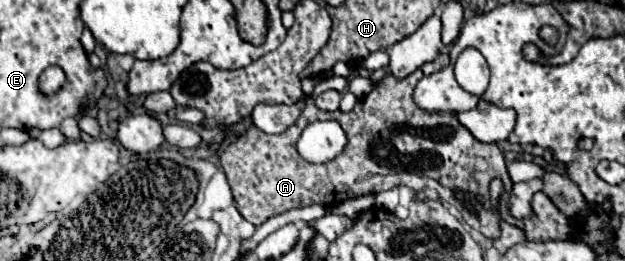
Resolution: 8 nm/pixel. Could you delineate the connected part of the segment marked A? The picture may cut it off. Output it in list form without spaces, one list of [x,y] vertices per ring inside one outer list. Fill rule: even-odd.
[[[442,53],[438,59],[424,63],[402,81],[394,79],[392,73],[386,73],[376,89],[362,97],[348,113],[342,113],[340,109],[324,113],[313,99],[308,99],[294,127],[282,135],[266,135],[258,127],[250,127],[220,155],[220,163],[228,177],[240,215],[254,225],[262,225],[268,217],[296,207],[308,207],[314,203],[334,207],[350,197],[380,193],[392,189],[394,185],[408,185],[416,193],[424,187],[436,189],[440,199],[456,207],[472,229],[478,229],[488,239],[500,237],[500,219],[490,213],[488,185],[494,177],[500,177],[506,183],[506,191],[512,189],[514,183],[508,177],[504,153],[496,143],[476,141],[472,133],[460,125],[456,115],[422,111],[412,99],[416,83],[424,75],[444,69],[448,61],[448,55]],[[317,120],[338,121],[348,135],[346,149],[332,163],[308,163],[296,149],[303,129]],[[478,159],[486,159],[488,173],[478,171]]]

